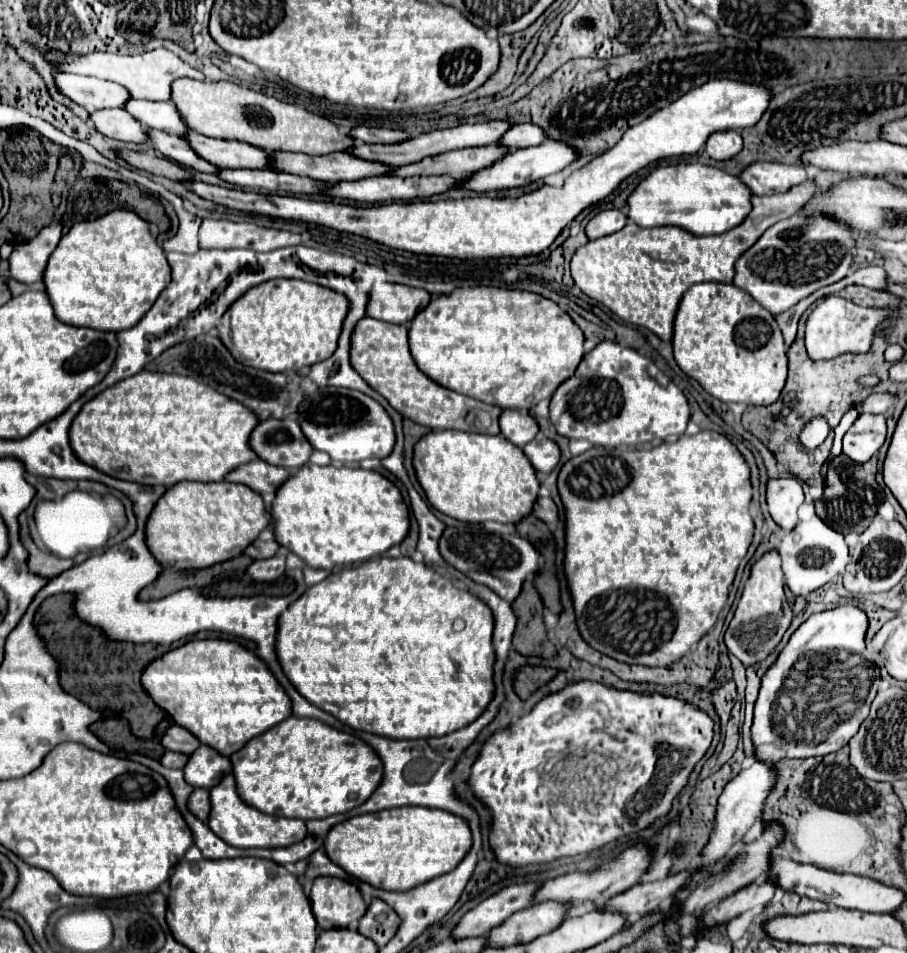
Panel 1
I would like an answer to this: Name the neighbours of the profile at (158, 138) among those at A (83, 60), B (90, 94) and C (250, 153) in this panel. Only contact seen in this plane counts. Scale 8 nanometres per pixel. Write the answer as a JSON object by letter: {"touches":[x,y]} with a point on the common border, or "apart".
{"A":"apart","B":"apart","C":{"touches":[199,155]}}

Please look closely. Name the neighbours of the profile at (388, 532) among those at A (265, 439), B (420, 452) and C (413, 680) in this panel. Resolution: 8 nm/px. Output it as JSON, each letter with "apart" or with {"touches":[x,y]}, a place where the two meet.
{"A":{"touches":[308,460]},"B":"apart","C":{"touches":[368,559]}}

